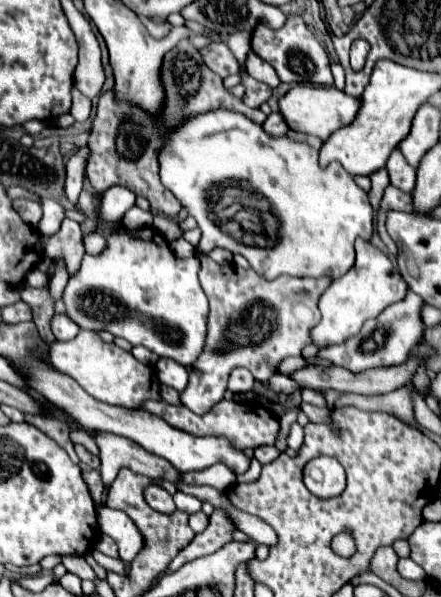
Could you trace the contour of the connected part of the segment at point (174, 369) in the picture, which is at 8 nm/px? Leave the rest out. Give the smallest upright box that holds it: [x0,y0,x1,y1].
[155,357,187,391]

